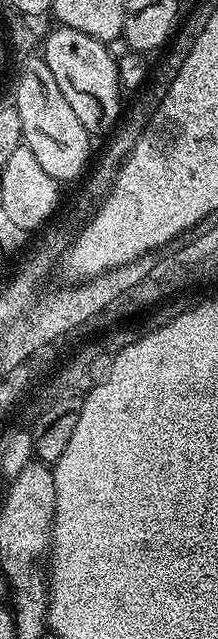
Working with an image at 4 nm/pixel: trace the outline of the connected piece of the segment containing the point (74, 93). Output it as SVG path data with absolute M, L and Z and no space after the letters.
M54 26L49 36L44 36L43 58L47 69L55 76L59 89L63 89L63 97L67 97L67 105L75 109L75 117L83 121L83 125L90 133L97 131L112 132L117 126L117 120L123 114L123 92L119 73L117 72L117 59L109 52L108 46L100 39L91 37L87 33L79 33L79 29Z

